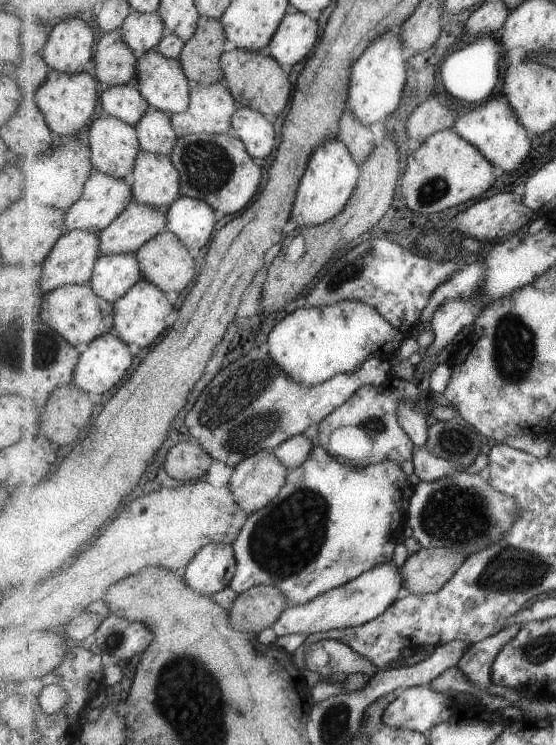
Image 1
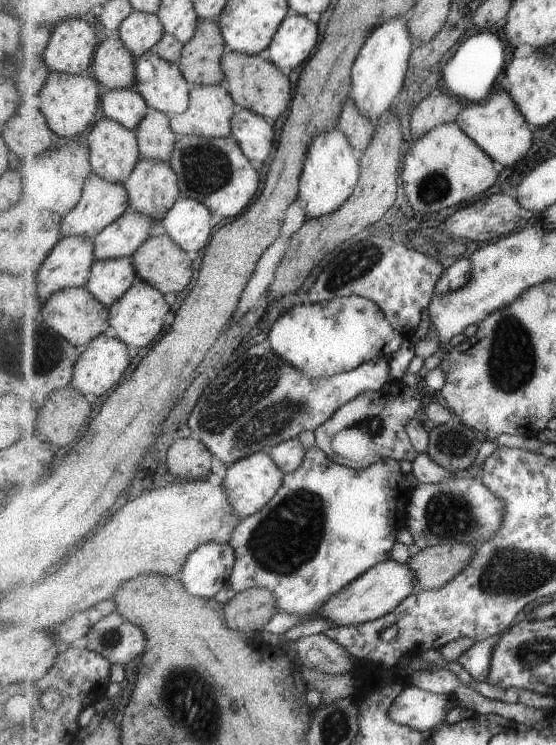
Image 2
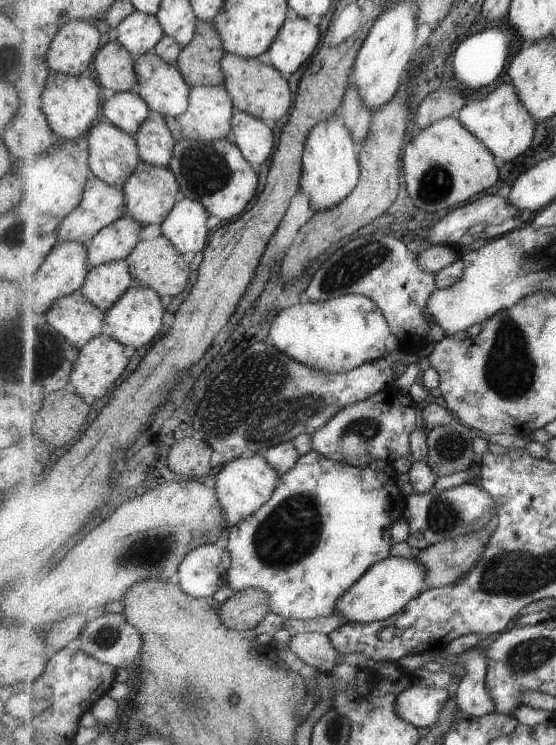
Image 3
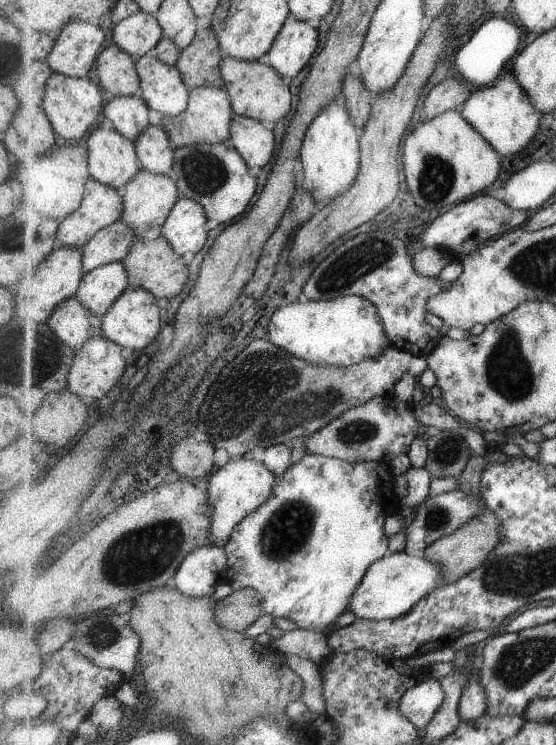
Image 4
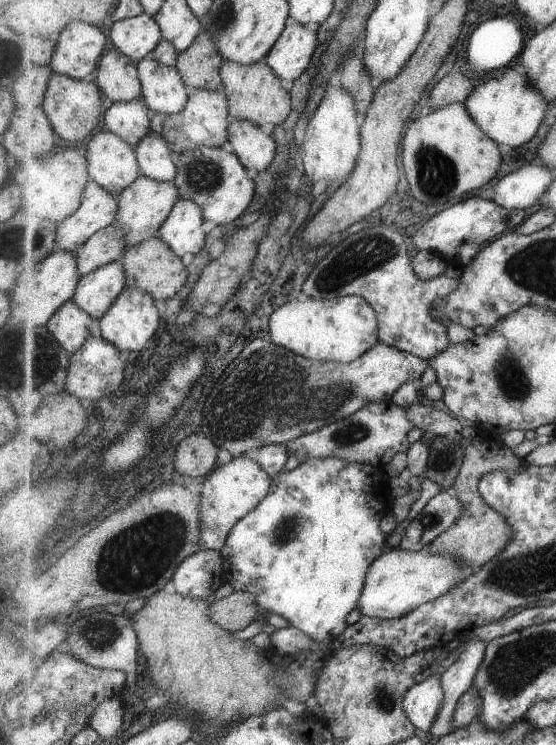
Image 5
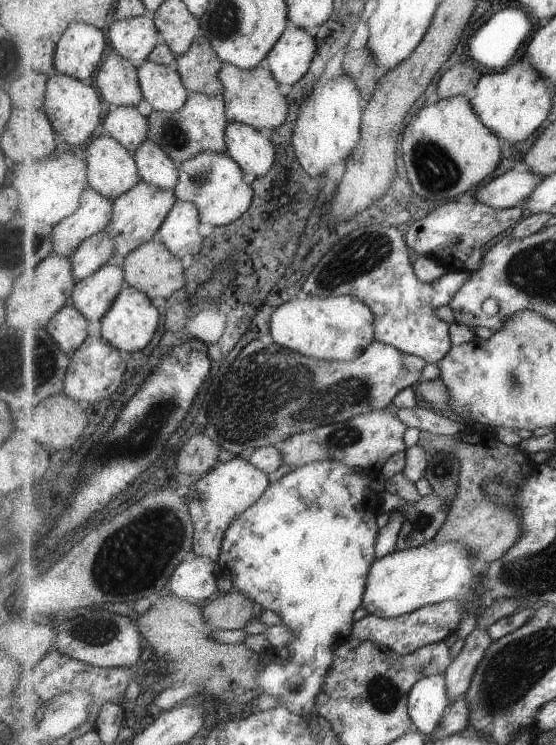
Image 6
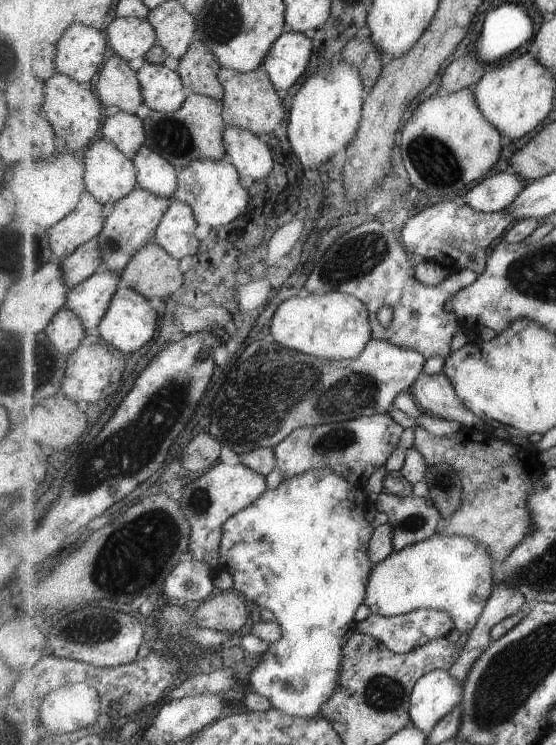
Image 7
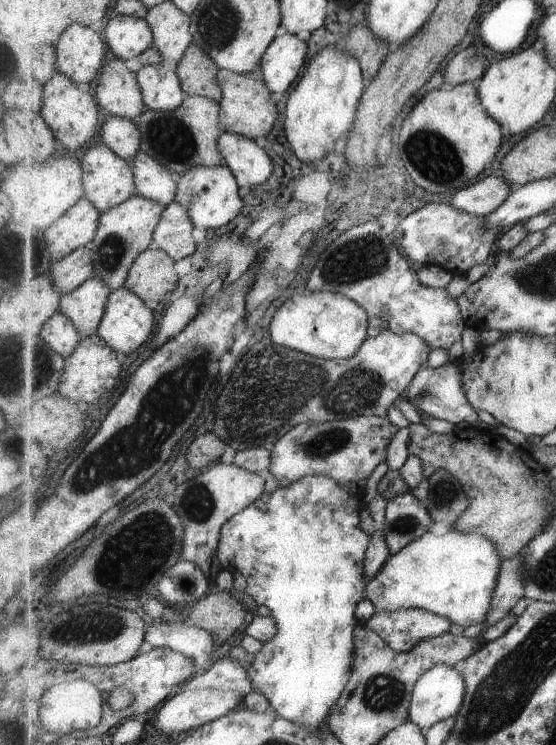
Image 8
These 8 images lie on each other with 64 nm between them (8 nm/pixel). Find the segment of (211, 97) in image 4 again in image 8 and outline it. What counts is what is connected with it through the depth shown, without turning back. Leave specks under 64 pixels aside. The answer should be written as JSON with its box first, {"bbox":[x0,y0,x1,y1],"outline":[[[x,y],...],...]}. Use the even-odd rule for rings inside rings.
{"bbox":[136,95,226,178],"outline":[[[189,95],[184,104],[172,112],[155,115],[153,111],[146,109],[136,121],[136,126],[140,129],[142,139],[140,151],[155,157],[178,178],[194,167],[217,167],[226,164],[218,148],[218,140],[225,130],[220,122],[220,104],[215,100]]]}

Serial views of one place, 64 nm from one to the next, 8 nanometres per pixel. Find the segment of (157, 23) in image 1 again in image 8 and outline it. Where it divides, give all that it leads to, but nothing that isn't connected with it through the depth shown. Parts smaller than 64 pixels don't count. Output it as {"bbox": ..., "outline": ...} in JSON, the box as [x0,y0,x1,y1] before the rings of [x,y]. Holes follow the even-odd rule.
{"bbox":[101,14,154,60],"outline":[[[118,14],[101,26],[106,44],[120,60],[139,58],[153,46],[154,35],[146,19]]]}

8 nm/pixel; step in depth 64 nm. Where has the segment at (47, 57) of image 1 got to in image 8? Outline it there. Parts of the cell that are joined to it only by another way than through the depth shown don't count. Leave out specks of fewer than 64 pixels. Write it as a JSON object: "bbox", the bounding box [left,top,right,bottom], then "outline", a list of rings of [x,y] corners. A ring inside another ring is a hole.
{"bbox":[56,23,107,86],"outline":[[[74,23],[65,30],[56,45],[58,73],[67,76],[73,83],[87,86],[95,78],[99,79],[107,58],[107,44],[99,31],[92,27]]]}

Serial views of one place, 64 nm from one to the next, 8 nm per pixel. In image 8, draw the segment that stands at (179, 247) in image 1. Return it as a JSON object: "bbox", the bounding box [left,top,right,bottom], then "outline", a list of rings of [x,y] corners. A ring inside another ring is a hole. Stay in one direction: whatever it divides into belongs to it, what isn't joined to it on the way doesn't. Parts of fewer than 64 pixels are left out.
{"bbox":[125,247,180,303],"outline":[[[151,247],[138,257],[129,272],[125,287],[139,296],[145,303],[164,303],[180,283],[175,272],[175,260],[164,251]]]}

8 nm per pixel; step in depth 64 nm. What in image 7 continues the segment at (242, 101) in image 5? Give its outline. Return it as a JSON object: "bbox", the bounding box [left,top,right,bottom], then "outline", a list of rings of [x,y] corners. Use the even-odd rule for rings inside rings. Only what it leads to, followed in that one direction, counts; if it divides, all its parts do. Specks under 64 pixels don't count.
{"bbox":[219,66,285,136],"outline":[[[263,66],[247,73],[221,67],[219,78],[224,86],[223,116],[228,127],[238,127],[261,136],[271,134],[283,122],[285,106]]]}

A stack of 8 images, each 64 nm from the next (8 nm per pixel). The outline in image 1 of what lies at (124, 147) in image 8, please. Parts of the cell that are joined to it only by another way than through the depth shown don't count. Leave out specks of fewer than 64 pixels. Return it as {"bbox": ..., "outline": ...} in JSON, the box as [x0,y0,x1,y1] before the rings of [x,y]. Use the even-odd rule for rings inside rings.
{"bbox":[101,83,151,126],"outline":[[[134,83],[126,86],[105,87],[101,96],[101,105],[105,114],[133,126],[136,126],[151,108]]]}

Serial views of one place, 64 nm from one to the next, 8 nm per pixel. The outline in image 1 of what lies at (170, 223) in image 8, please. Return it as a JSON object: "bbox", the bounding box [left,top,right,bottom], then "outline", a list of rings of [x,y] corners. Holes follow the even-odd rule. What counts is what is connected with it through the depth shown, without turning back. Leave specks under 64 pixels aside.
{"bbox":[166,196,217,249],"outline":[[[181,196],[166,212],[166,231],[175,234],[187,249],[207,249],[217,226],[214,211],[205,200]]]}

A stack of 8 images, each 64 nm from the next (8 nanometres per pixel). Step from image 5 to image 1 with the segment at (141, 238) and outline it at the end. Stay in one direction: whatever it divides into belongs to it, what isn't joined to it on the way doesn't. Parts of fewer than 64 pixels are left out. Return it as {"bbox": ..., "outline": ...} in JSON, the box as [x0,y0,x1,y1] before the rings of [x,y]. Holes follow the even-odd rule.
{"bbox":[130,151,181,211],"outline":[[[141,151],[130,186],[136,204],[157,211],[171,209],[181,198],[180,173],[166,155]]]}

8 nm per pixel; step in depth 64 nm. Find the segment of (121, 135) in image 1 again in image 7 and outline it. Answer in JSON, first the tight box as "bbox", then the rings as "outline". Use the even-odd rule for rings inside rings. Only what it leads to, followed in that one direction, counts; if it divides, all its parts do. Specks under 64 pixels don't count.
{"bbox":[84,140,139,207],"outline":[[[109,140],[90,145],[84,155],[84,164],[86,191],[105,207],[113,207],[139,188],[136,165]]]}

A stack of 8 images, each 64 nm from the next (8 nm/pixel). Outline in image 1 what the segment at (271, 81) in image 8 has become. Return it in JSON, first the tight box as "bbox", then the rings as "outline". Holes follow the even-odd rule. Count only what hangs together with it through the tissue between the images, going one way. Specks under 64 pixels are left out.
{"bbox":[260,10,319,74],"outline":[[[291,10],[272,37],[271,43],[260,54],[277,60],[288,74],[292,66],[307,60],[309,52],[319,40],[319,30],[319,22],[311,20],[305,13]]]}

